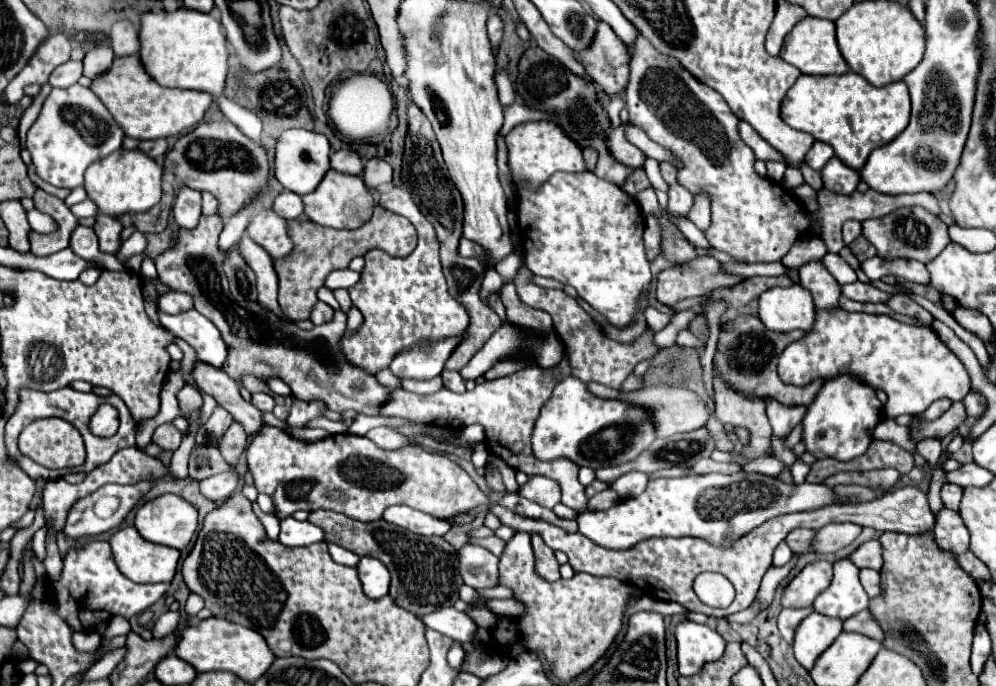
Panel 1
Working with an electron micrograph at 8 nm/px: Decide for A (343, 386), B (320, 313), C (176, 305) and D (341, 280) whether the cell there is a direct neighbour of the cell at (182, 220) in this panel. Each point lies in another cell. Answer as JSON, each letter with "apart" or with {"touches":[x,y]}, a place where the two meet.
{"A":{"touches":[194,227]},"B":"apart","C":"apart","D":"apart"}

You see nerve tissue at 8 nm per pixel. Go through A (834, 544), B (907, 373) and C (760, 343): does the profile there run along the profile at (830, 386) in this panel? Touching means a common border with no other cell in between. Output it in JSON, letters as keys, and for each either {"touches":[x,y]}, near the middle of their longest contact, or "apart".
{"A":"apart","B":{"touches":[856,376]},"C":{"touches":[816,393]}}

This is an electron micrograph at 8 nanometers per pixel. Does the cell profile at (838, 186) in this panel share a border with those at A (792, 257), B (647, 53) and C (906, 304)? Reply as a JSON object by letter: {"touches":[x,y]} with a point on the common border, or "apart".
{"A":"apart","B":{"touches":[838,192]},"C":"apart"}

